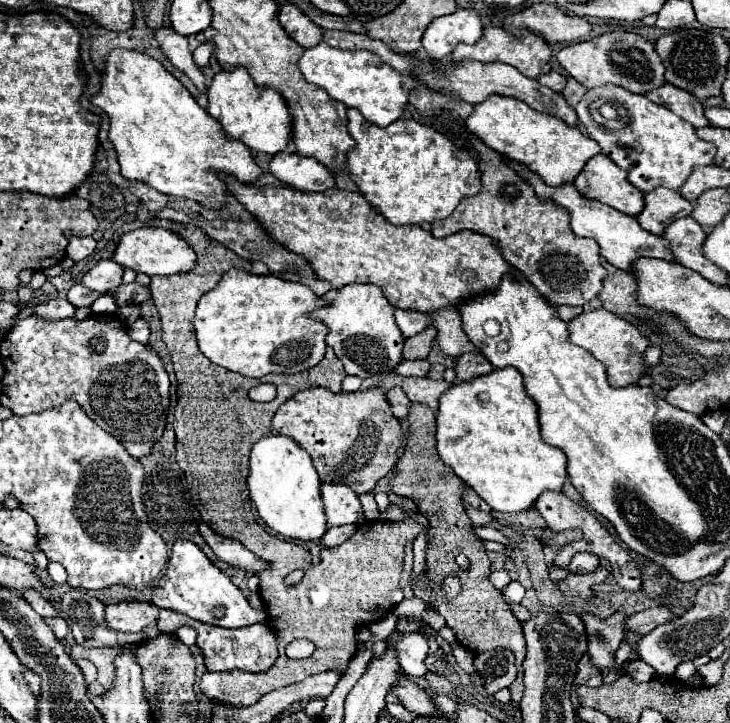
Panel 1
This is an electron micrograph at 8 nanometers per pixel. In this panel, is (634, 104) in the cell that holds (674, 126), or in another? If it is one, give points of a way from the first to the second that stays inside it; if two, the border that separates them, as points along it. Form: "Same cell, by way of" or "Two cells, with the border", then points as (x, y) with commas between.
Same cell, by way of (677, 130), (648, 130)

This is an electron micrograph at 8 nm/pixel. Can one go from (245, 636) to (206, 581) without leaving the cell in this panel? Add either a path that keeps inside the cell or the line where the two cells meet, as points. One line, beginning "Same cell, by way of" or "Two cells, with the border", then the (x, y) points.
Two cells, with the border (180, 613), (183, 616), (191, 617), (194, 621), (228, 629), (239, 629), (248, 625), (255, 625), (256, 623), (264, 623)

